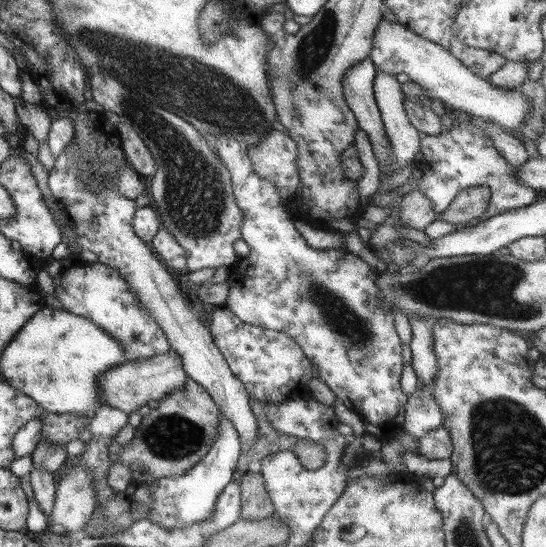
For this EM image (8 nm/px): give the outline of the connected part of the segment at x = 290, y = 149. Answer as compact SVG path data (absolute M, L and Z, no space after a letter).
M270 130L256 146L245 146L252 161L252 169L272 181L282 200L291 200L292 193L300 187L298 175L298 149L292 137L279 130Z

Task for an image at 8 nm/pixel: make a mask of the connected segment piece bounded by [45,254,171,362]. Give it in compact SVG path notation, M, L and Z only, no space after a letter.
M69 254L61 259L52 259L46 265L48 274L54 278L56 300L65 311L88 317L96 325L110 333L114 339L124 345L125 362L152 357L170 351L170 341L156 319L152 319L150 311L144 309L130 291L118 271L100 263L88 263L79 260L76 254Z

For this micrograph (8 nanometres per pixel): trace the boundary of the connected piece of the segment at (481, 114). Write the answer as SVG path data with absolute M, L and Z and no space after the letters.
M382 19L378 23L378 29L374 32L372 38L372 51L370 51L369 59L377 66L377 70L388 72L392 76L404 73L410 76L412 82L416 82L428 98L440 100L447 108L461 111L471 116L482 118L496 125L500 125L503 129L514 129L518 131L524 119L529 116L529 100L518 89L505 89L494 86L488 79L480 77L464 66L460 59L452 56L444 47L416 35L410 28L407 28L398 21L389 22Z

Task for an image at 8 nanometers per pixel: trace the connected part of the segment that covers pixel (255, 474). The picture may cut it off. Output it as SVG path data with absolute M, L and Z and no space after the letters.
M258 470L246 472L239 479L239 484L242 495L241 520L264 521L275 516L275 507Z

